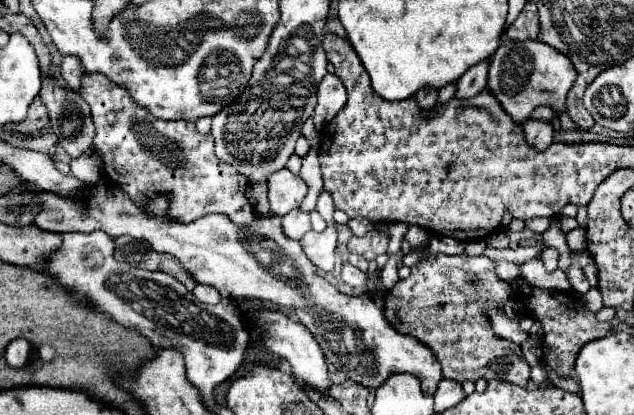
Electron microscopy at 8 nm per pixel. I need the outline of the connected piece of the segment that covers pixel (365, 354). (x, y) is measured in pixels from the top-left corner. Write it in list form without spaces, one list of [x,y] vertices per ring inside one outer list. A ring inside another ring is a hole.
[[[105,183],[93,185],[93,187],[89,189],[89,195],[85,195],[85,197],[63,197],[63,195],[59,195],[59,193],[53,193],[53,191],[33,191],[33,195],[35,195],[35,201],[37,201],[37,205],[39,205],[39,213],[35,215],[35,225],[37,225],[39,229],[55,231],[55,233],[67,233],[67,231],[83,231],[83,233],[91,233],[91,231],[99,229],[99,231],[105,231],[105,233],[111,235],[111,237],[129,235],[129,237],[133,237],[133,239],[147,241],[147,243],[149,243],[155,251],[159,251],[159,253],[169,253],[169,255],[177,257],[177,259],[183,263],[183,267],[195,277],[197,283],[213,285],[223,297],[249,297],[249,299],[259,299],[259,301],[265,301],[265,303],[273,303],[273,305],[285,307],[285,309],[289,309],[289,311],[295,311],[295,313],[297,313],[297,319],[313,333],[313,337],[315,337],[317,343],[321,345],[321,349],[323,349],[327,361],[329,361],[335,369],[341,369],[343,373],[347,373],[347,377],[351,377],[353,381],[357,381],[357,383],[361,383],[361,385],[365,385],[365,387],[369,387],[369,389],[375,389],[375,385],[381,385],[381,383],[383,383],[389,375],[393,375],[393,373],[411,373],[411,375],[415,375],[415,377],[421,379],[421,389],[423,389],[423,393],[433,395],[435,389],[437,389],[437,383],[439,383],[441,377],[443,377],[443,375],[441,375],[441,365],[437,365],[437,359],[433,357],[433,353],[429,353],[429,349],[427,349],[425,345],[421,345],[421,341],[417,341],[415,337],[407,337],[407,335],[397,333],[397,329],[393,329],[393,327],[389,325],[389,321],[385,319],[383,309],[379,309],[379,307],[373,303],[373,299],[371,299],[369,295],[361,295],[361,297],[343,295],[343,293],[339,293],[329,281],[325,281],[325,279],[317,273],[317,267],[315,267],[315,265],[309,261],[309,257],[303,253],[301,243],[289,239],[289,237],[283,233],[283,229],[281,229],[281,217],[279,217],[279,215],[257,215],[249,225],[235,225],[235,223],[233,223],[227,215],[223,215],[223,213],[209,213],[209,215],[199,217],[197,221],[181,223],[181,221],[177,221],[177,219],[167,217],[169,203],[171,203],[169,197],[167,197],[167,193],[157,193],[157,195],[153,195],[153,197],[149,197],[149,201],[145,201],[145,207],[139,207],[139,205],[137,205],[137,203],[135,203],[135,201],[133,201],[119,185],[105,185]]]

